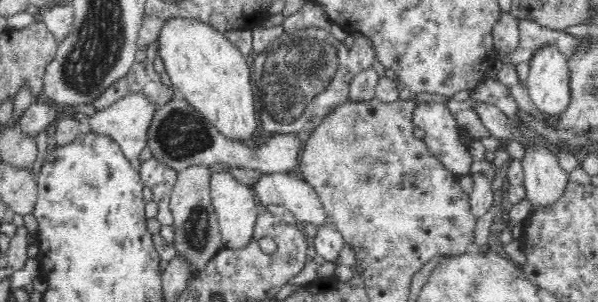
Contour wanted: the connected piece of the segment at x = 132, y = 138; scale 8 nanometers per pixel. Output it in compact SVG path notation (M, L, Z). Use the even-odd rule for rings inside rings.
M170 89L170 98L166 102L157 102L157 99L150 98L145 91L134 91L118 98L106 107L104 110L96 110L89 118L87 127L91 130L104 131L106 134L112 134L113 139L121 146L126 158L132 162L138 162L140 152L146 148L149 141L149 130L156 116L158 109L161 109L168 101L174 99L172 89Z

